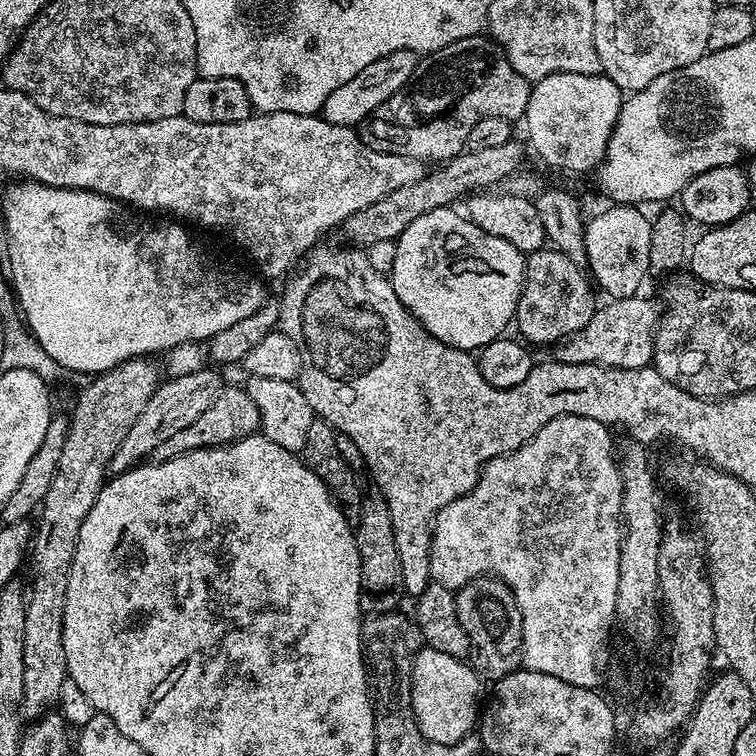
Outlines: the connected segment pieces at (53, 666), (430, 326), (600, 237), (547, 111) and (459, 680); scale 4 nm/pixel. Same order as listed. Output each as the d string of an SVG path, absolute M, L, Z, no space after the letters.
M137 358L134 360L124 360L120 364L115 364L110 370L93 375L92 380L80 392L80 397L76 400L76 405L70 411L70 419L68 422L68 433L66 434L66 446L62 446L62 462L58 462L58 470L54 474L54 478L50 482L50 490L46 490L46 498L38 509L38 517L34 524L34 535L30 545L30 564L32 560L32 592L27 597L24 605L24 613L26 614L26 654L24 661L26 662L26 670L22 674L22 686L24 687L24 710L23 715L28 718L36 718L41 715L42 710L48 710L59 701L60 691L62 690L62 682L68 679L68 667L66 666L66 650L62 646L62 622L64 621L64 611L66 610L66 582L70 582L70 566L74 562L74 550L78 546L78 530L82 530L82 522L86 518L86 514L90 514L90 506L94 506L94 502L98 498L98 494L104 488L106 477L109 475L108 463L114 458L116 451L122 446L122 438L126 438L126 433L130 430L130 426L134 426L134 422L138 422L138 414L142 414L146 402L150 402L150 398L154 394L156 388L162 383L162 372L152 358Z
M455 207L435 208L422 218L414 218L406 230L396 237L394 266L390 269L390 279L394 294L408 308L410 314L438 342L446 342L455 348L479 350L491 340L499 340L513 323L516 303L524 285L525 253L519 252L506 238L486 234L467 215L456 213Z
M630 204L608 206L605 212L598 213L593 220L591 217L584 225L587 271L599 291L609 292L607 295L613 300L637 295L644 279L648 280L650 276L648 267L652 220L645 219L640 211L639 207Z
M559 72L533 83L527 110L523 114L528 138L535 152L550 166L570 172L593 171L603 163L609 136L616 125L624 101L624 93L612 79L601 73L594 75Z
M424 646L412 657L412 689L410 702L414 710L414 719L418 722L418 730L422 730L428 744L453 744L469 736L469 732L478 724L482 711L482 696L480 700L480 684L482 678L467 659L459 660L450 654L442 654L442 650Z

